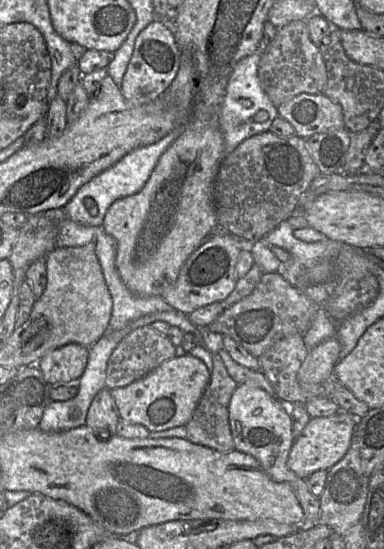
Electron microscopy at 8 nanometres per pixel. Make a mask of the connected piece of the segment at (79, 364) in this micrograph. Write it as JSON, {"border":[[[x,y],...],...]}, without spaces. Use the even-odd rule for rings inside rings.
{"border":[[[70,343],[45,354],[37,367],[49,384],[64,385],[78,381],[86,368],[88,355],[89,347]]]}

